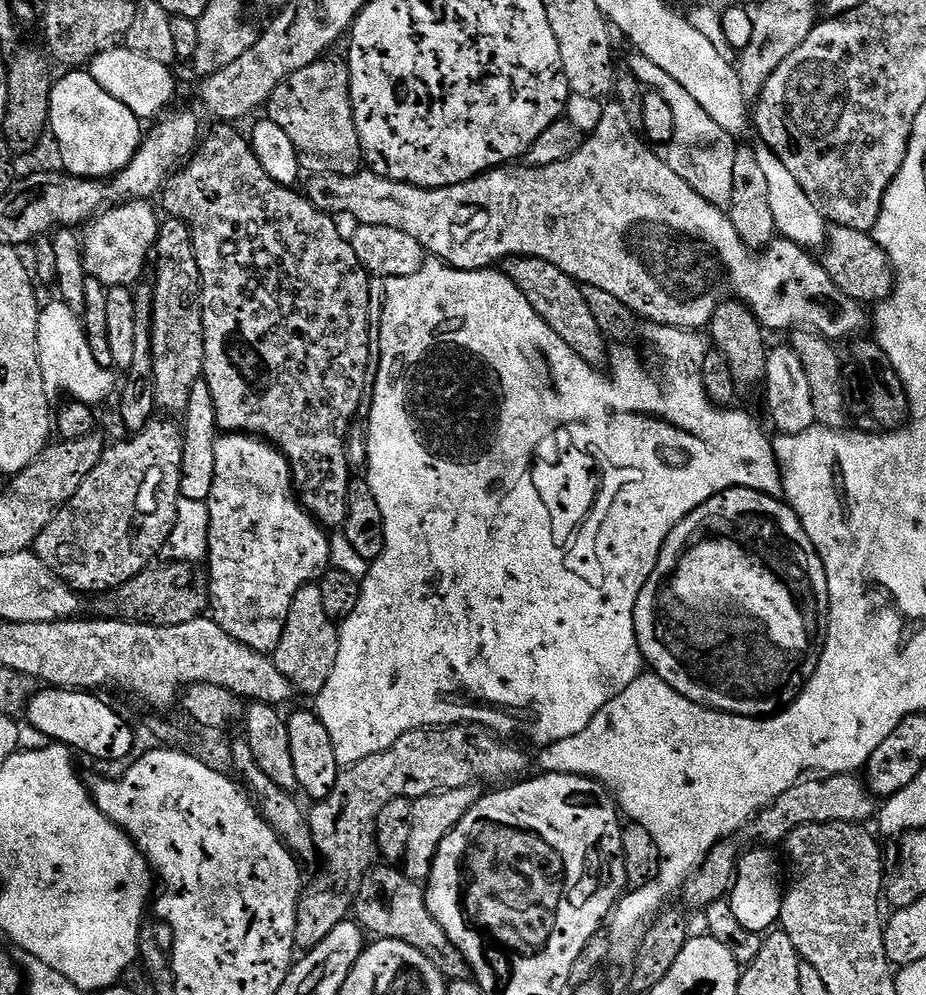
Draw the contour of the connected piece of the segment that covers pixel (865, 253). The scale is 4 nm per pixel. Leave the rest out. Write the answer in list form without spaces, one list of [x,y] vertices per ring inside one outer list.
[[[839,226],[829,227],[826,247],[822,252],[822,263],[830,274],[834,286],[838,286],[842,294],[860,301],[865,306],[875,305],[892,294],[894,283],[892,264],[882,246],[878,246],[876,239],[867,232]]]

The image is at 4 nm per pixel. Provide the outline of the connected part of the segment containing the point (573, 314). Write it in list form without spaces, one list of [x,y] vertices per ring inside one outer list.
[[[513,256],[503,261],[502,271],[505,276],[511,278],[514,286],[518,286],[518,290],[522,290],[522,294],[544,319],[546,326],[550,326],[550,330],[554,330],[554,334],[558,334],[560,341],[570,350],[574,350],[578,358],[582,358],[596,370],[607,365],[610,358],[608,338],[590,311],[583,287],[577,284],[573,276],[558,270],[558,266],[550,266],[550,262],[542,258],[529,256]]]

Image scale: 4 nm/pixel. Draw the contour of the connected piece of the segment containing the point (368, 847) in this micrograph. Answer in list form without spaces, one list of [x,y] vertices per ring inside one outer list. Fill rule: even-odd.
[[[449,724],[446,728],[416,728],[413,732],[407,732],[406,734],[402,734],[402,738],[398,738],[398,742],[394,742],[394,746],[390,746],[386,750],[382,750],[378,754],[370,754],[370,758],[362,758],[362,762],[358,762],[357,764],[352,764],[349,766],[349,768],[343,769],[340,773],[340,777],[338,778],[338,782],[334,782],[334,790],[330,790],[330,794],[326,794],[326,798],[322,798],[321,800],[315,801],[311,805],[312,808],[310,808],[310,811],[308,812],[308,825],[310,826],[310,830],[312,831],[312,837],[314,838],[314,842],[316,843],[319,855],[322,857],[324,856],[324,864],[326,867],[328,867],[328,872],[330,875],[332,875],[332,881],[328,884],[328,889],[325,890],[324,893],[321,894],[321,896],[308,896],[308,894],[301,895],[300,901],[298,902],[298,906],[296,907],[296,946],[297,949],[300,950],[307,950],[310,948],[313,948],[314,946],[318,946],[318,942],[322,942],[322,938],[326,938],[326,934],[330,934],[330,930],[334,930],[334,926],[338,926],[342,923],[342,921],[349,919],[350,913],[353,911],[354,908],[354,894],[359,893],[360,891],[360,885],[362,881],[373,871],[374,865],[372,863],[375,862],[375,860],[378,860],[378,853],[376,850],[376,823],[378,822],[378,814],[382,814],[382,806],[386,806],[390,802],[394,802],[395,800],[401,799],[401,798],[415,798],[417,796],[429,796],[430,794],[434,794],[435,792],[445,792],[446,790],[458,790],[459,788],[470,788],[473,786],[480,786],[483,785],[483,780],[504,780],[500,782],[508,782],[511,781],[513,778],[519,777],[521,774],[519,772],[524,772],[528,768],[528,760],[526,757],[523,756],[522,753],[519,752],[516,748],[511,748],[511,743],[505,742],[501,737],[497,736],[496,733],[490,731],[489,728],[484,728],[480,724]]]

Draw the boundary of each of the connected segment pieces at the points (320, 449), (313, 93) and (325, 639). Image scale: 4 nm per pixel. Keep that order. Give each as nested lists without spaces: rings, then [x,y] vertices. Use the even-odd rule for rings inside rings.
[[[220,122],[215,125],[217,128],[212,133],[205,135],[199,141],[198,147],[192,153],[191,158],[179,170],[169,176],[168,181],[164,183],[162,189],[162,197],[164,196],[164,208],[168,211],[167,215],[173,220],[180,220],[190,230],[192,235],[192,245],[194,246],[194,258],[198,258],[198,274],[200,275],[200,305],[202,306],[202,326],[204,327],[204,374],[202,379],[210,386],[210,394],[214,398],[214,410],[216,411],[216,427],[224,434],[247,434],[250,436],[259,436],[268,441],[272,447],[277,448],[288,460],[288,465],[292,467],[292,482],[296,490],[296,495],[300,497],[300,503],[318,523],[328,530],[339,529],[346,522],[346,506],[348,505],[348,486],[350,483],[350,475],[348,476],[348,468],[350,469],[350,461],[348,459],[348,437],[353,431],[352,419],[356,416],[356,411],[360,408],[360,403],[365,403],[366,389],[370,384],[370,365],[374,360],[374,324],[368,319],[373,319],[374,308],[372,312],[372,288],[368,285],[370,274],[362,266],[362,262],[358,262],[358,254],[354,254],[352,249],[352,241],[347,235],[340,233],[340,228],[335,224],[337,221],[333,219],[329,213],[318,210],[310,203],[307,195],[300,196],[295,191],[295,187],[287,184],[279,184],[274,182],[274,178],[270,178],[270,174],[266,174],[266,170],[262,170],[262,162],[258,162],[258,158],[254,154],[249,137],[239,132],[239,127],[233,126],[228,122]]]
[[[343,59],[315,60],[310,66],[286,78],[274,90],[266,105],[267,119],[273,120],[294,142],[294,150],[305,173],[317,176],[352,176],[365,163],[364,151],[352,113],[350,74]]]
[[[314,582],[304,584],[294,596],[290,614],[287,615],[286,629],[272,657],[278,670],[285,674],[286,678],[290,678],[299,693],[301,691],[308,695],[308,698],[314,698],[325,686],[326,679],[330,678],[338,656],[339,637],[337,623],[332,621],[323,609],[320,586]]]

